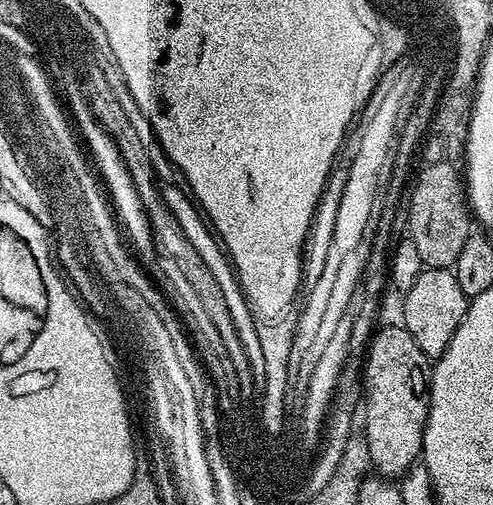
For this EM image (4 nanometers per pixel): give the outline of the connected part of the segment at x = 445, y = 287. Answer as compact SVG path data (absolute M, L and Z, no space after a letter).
M425 268L423 273L414 279L414 287L410 287L408 293L403 294L404 321L403 328L422 347L424 356L429 359L440 357L446 351L450 339L454 339L454 331L462 323L466 315L470 298L458 287L458 279L451 268L431 269Z

